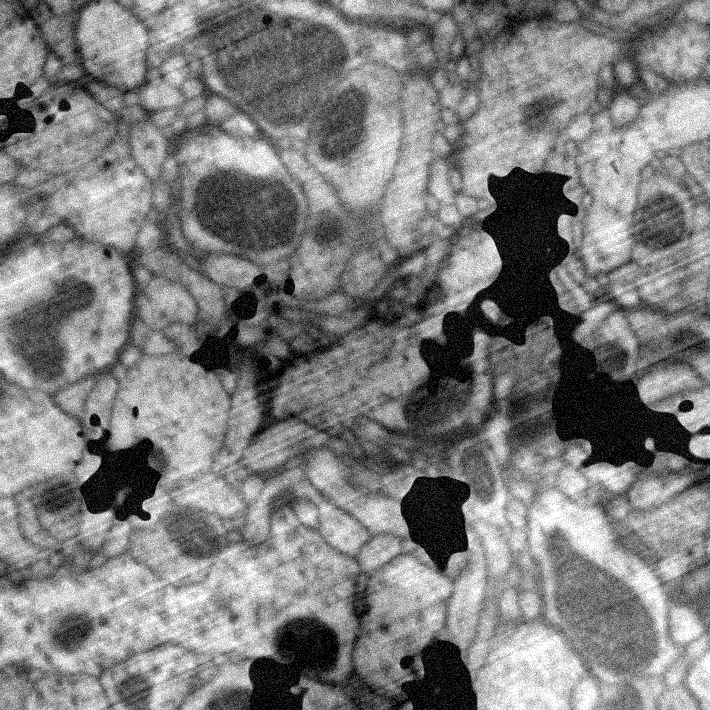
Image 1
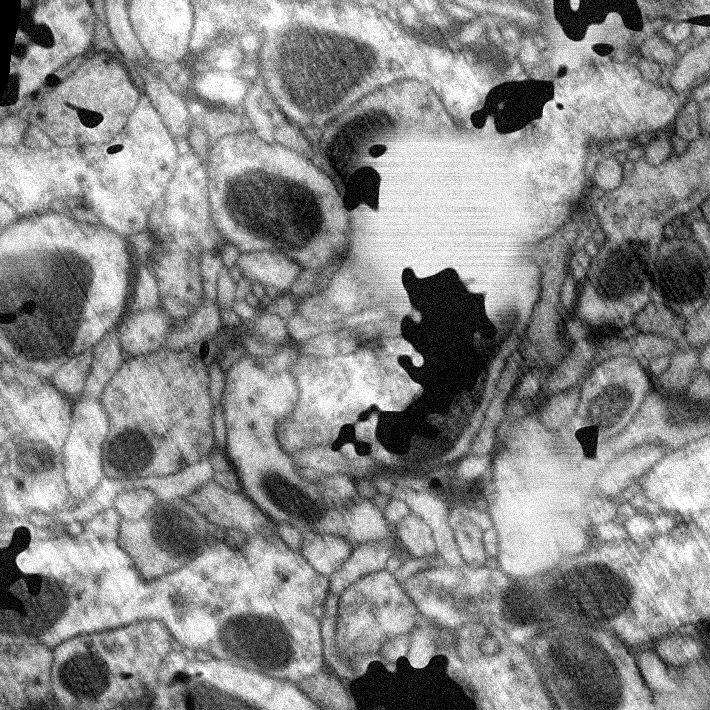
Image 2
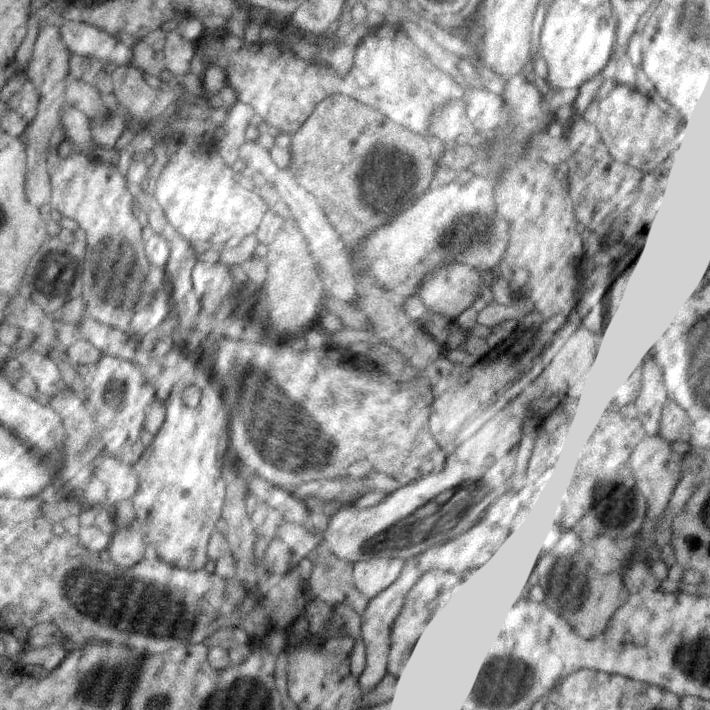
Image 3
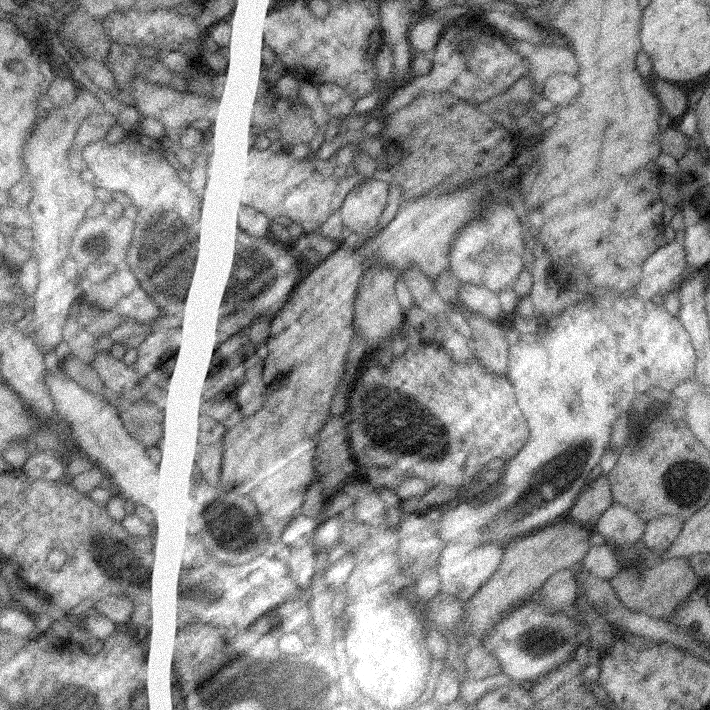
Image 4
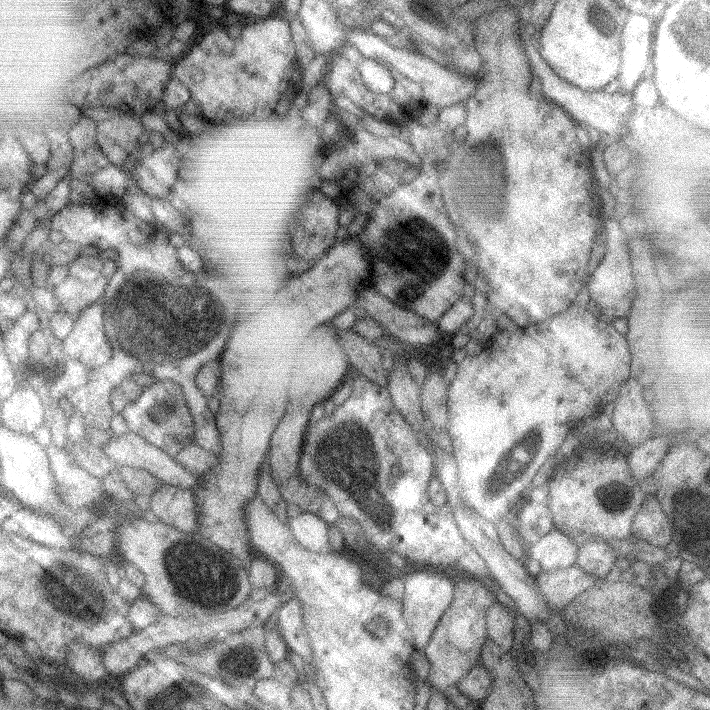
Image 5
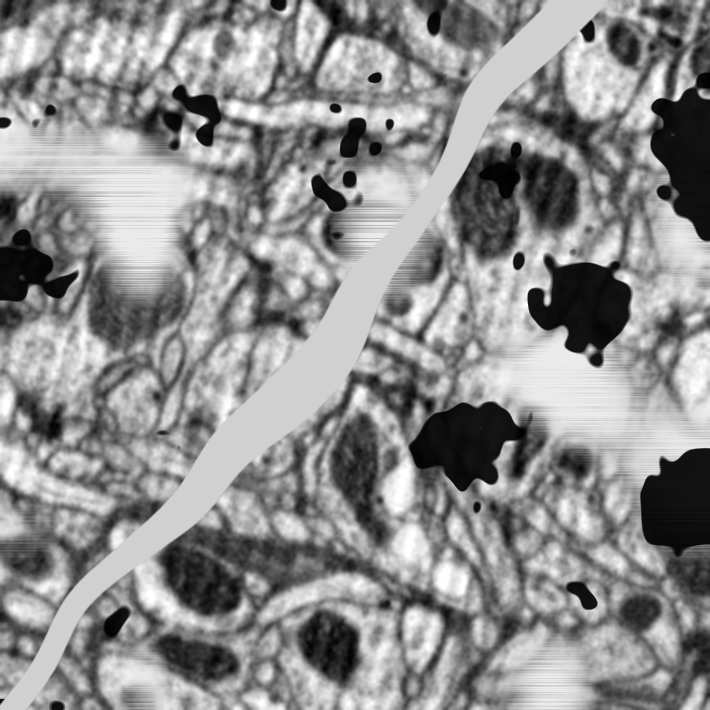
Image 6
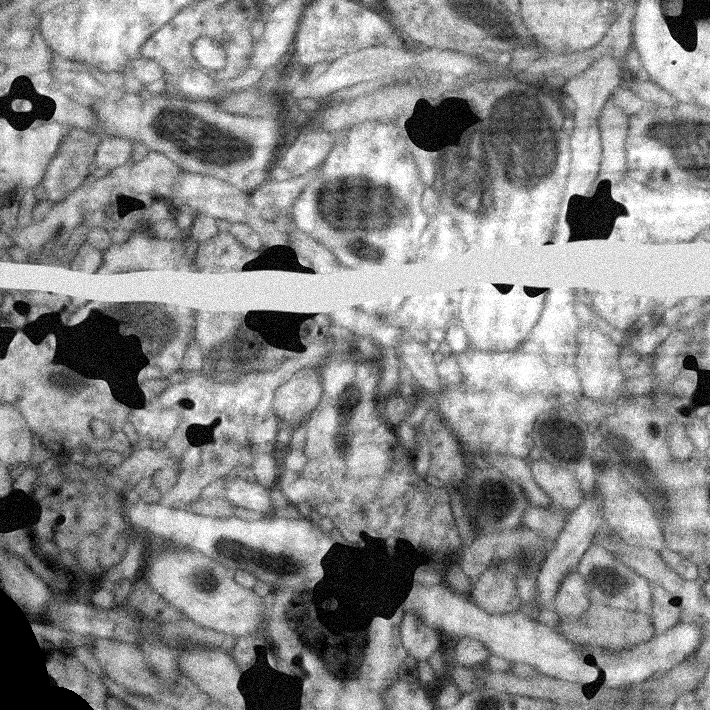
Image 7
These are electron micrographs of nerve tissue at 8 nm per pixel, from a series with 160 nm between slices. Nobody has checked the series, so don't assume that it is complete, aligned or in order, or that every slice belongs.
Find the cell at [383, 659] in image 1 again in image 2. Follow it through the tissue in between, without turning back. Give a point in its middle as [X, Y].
[375, 608]

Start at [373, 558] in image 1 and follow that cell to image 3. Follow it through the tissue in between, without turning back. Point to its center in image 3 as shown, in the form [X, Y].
[303, 544]

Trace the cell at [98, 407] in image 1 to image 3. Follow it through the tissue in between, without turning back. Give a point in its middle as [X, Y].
[652, 396]

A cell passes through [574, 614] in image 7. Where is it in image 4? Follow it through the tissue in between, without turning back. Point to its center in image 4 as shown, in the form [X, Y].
[659, 534]

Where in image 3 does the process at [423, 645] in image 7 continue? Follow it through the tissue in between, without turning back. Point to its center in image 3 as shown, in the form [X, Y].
[372, 576]

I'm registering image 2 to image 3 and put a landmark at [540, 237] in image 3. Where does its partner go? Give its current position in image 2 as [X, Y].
[197, 209]

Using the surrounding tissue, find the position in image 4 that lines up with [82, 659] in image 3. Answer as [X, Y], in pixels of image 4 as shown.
[136, 636]

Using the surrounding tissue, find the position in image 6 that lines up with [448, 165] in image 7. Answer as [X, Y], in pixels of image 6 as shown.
[463, 218]

